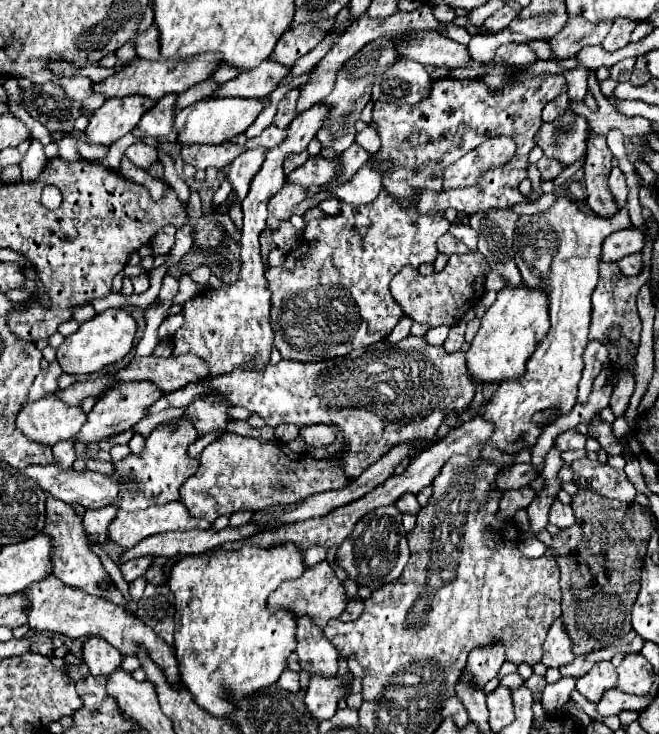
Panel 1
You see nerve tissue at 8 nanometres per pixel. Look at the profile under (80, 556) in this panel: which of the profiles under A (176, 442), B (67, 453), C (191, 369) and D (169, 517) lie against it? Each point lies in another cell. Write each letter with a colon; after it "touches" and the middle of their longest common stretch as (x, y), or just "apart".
A: touches (59, 499)
B: apart
C: apart
D: apart

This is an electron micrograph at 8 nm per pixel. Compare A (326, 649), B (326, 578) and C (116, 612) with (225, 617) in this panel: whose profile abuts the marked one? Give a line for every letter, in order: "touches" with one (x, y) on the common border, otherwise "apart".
A: touches (295, 633)
B: touches (276, 588)
C: touches (179, 665)

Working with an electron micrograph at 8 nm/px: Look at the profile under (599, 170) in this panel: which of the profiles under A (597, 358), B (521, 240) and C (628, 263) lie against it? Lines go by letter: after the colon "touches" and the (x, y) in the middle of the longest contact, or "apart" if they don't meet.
A: apart
B: touches (601, 216)
C: apart

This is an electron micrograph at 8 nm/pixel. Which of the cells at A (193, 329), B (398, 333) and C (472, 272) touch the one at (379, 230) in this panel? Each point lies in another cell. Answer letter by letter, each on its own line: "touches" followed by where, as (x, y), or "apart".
A: touches (270, 307)
B: touches (393, 327)
C: touches (391, 293)

